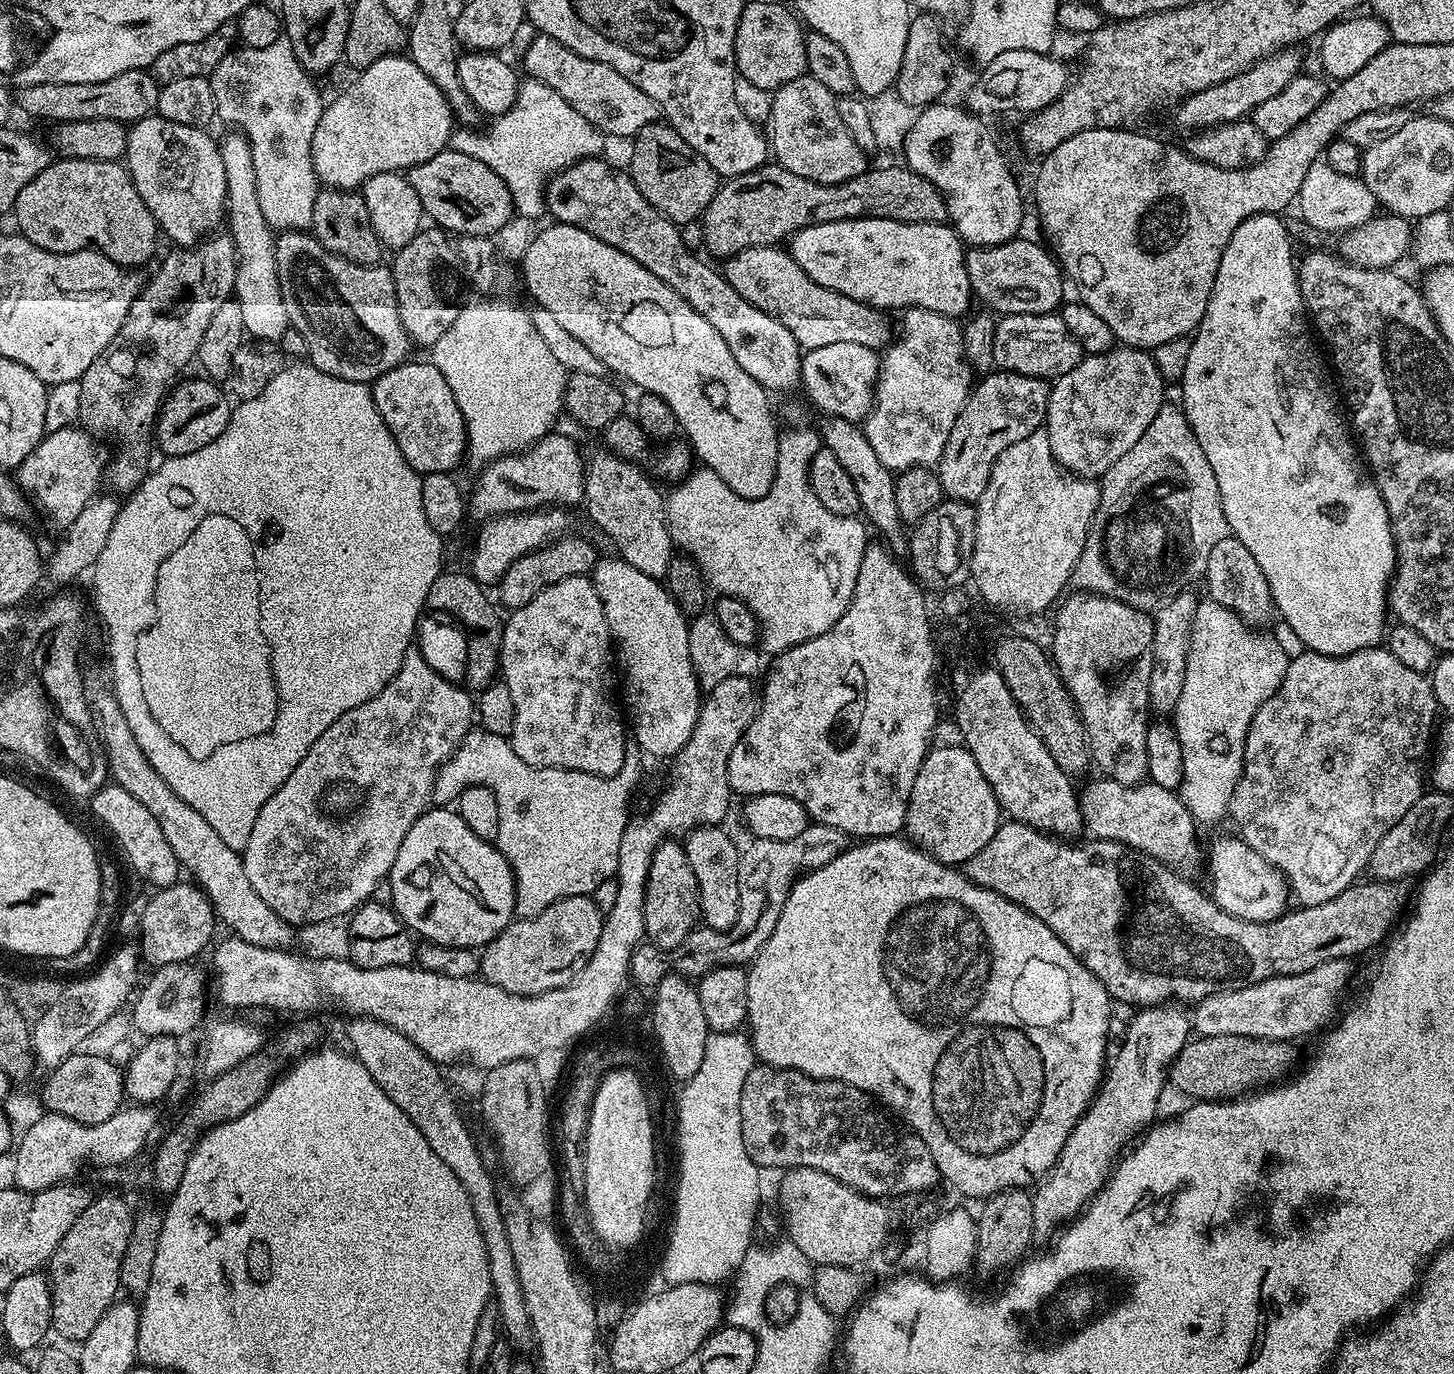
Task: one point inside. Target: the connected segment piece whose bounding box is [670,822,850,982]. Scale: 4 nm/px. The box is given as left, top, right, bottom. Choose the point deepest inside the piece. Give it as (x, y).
(767, 870)

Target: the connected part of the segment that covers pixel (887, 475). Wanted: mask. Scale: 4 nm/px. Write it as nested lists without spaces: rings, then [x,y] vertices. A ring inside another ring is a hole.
[[[828,416],[825,421],[824,428],[822,427],[823,447],[829,448],[838,458],[838,462],[842,462],[846,474],[850,474],[850,478],[854,478],[854,490],[858,490],[858,502],[862,509],[863,519],[873,529],[876,527],[884,535],[883,543],[893,553],[907,553],[906,524],[898,514],[898,502],[894,498],[896,484],[893,473],[889,472],[886,466],[882,466],[878,454],[874,454],[874,446],[870,446],[863,427],[859,423],[844,420],[840,416]]]

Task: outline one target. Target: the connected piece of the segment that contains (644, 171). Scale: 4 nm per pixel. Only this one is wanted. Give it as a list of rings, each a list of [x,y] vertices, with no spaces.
[[[667,122],[642,126],[631,144],[630,175],[642,198],[677,226],[699,221],[714,194],[722,187],[721,177],[716,175],[714,166],[710,166],[710,162],[706,162],[706,158],[690,147]]]

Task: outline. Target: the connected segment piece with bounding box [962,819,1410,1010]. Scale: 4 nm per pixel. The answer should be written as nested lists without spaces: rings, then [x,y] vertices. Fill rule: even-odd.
[[[1009,819],[1007,822],[1001,823],[994,834],[994,838],[990,838],[990,842],[986,842],[986,846],[982,846],[982,850],[978,850],[978,854],[974,854],[974,858],[970,858],[963,864],[962,871],[970,882],[974,882],[986,890],[994,890],[994,894],[1002,894],[1002,898],[1022,906],[1031,916],[1046,922],[1046,926],[1050,926],[1050,930],[1054,930],[1056,937],[1099,978],[1112,1000],[1121,1000],[1137,1010],[1164,1006],[1169,1001],[1192,1000],[1191,1002],[1199,1002],[1219,992],[1245,988],[1251,984],[1262,982],[1266,978],[1285,976],[1286,974],[1302,974],[1306,970],[1314,970],[1314,966],[1322,966],[1322,962],[1327,960],[1348,960],[1353,958],[1352,956],[1358,955],[1359,952],[1370,951],[1375,944],[1378,946],[1387,941],[1390,933],[1397,927],[1398,921],[1405,915],[1410,904],[1409,881],[1407,879],[1372,880],[1367,882],[1368,884],[1363,884],[1363,882],[1351,884],[1349,888],[1342,890],[1342,894],[1330,898],[1330,902],[1322,902],[1318,906],[1293,907],[1278,917],[1277,920],[1268,920],[1265,924],[1250,922],[1249,920],[1240,920],[1234,914],[1226,914],[1226,910],[1218,907],[1205,889],[1203,892],[1202,889],[1195,888],[1190,881],[1175,876],[1172,873],[1175,871],[1169,865],[1161,864],[1153,856],[1148,856],[1144,852],[1135,852],[1130,846],[1119,844],[1113,840],[1092,838],[1089,841],[1089,844],[1076,844],[1080,842],[1069,842],[1067,839],[1057,838],[1046,832],[1039,832],[1037,828],[1031,828],[1029,824],[1022,824],[1019,820]]]

